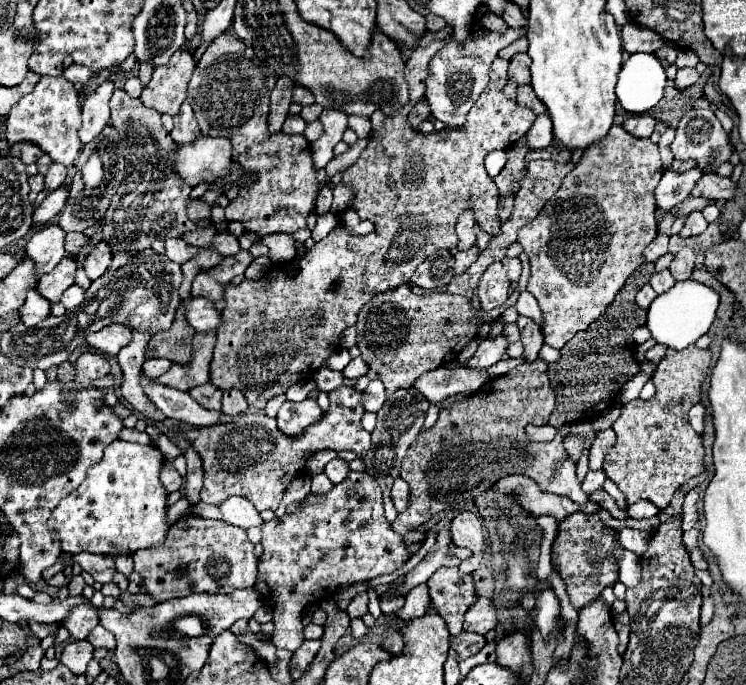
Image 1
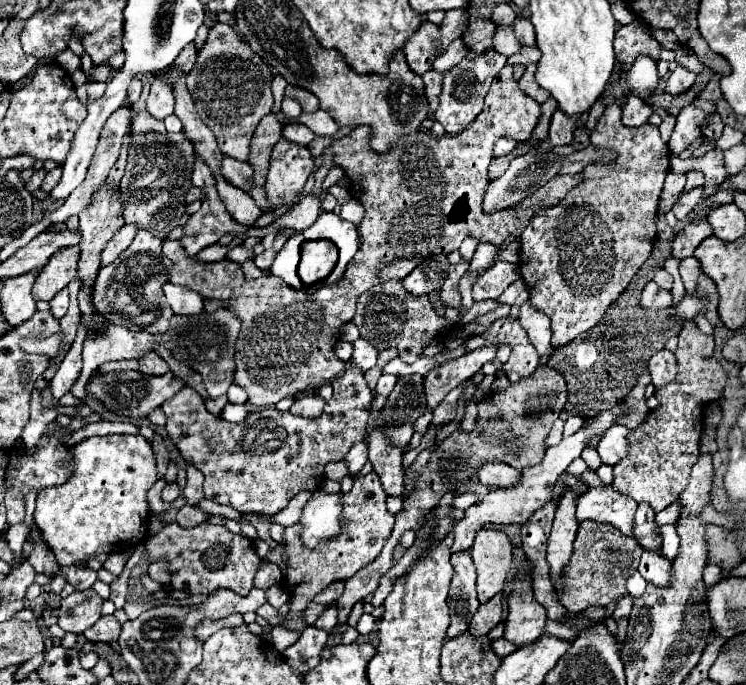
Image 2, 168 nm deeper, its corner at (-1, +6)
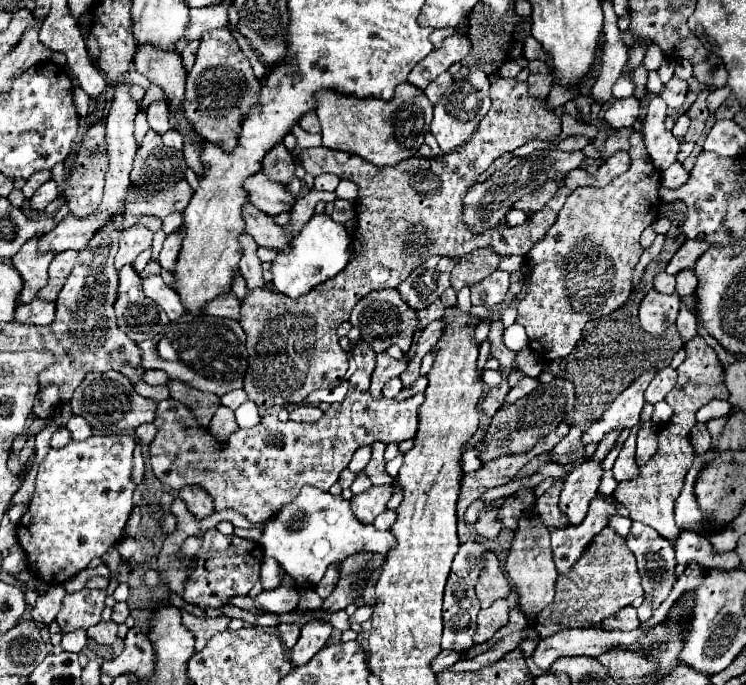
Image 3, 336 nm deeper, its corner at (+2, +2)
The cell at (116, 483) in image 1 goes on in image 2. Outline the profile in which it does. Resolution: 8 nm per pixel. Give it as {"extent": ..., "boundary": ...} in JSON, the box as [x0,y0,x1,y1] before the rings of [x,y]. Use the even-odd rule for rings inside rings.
{"extent":[35,435,157,565],"boundary":[[[143,435],[89,437],[73,445],[73,475],[61,487],[37,495],[35,523],[61,565],[77,565],[97,553],[125,553],[143,543],[149,527],[147,491],[157,481],[151,443]]]}

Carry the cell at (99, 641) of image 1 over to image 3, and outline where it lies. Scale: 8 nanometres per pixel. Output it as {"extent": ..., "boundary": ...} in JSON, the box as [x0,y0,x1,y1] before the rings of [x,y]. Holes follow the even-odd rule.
{"extent":[88,621,118,645],"boundary":[[[100,621],[98,625],[88,629],[88,637],[92,637],[96,643],[110,645],[116,641],[116,629],[118,629],[118,625],[114,621],[108,621],[108,623]]]}

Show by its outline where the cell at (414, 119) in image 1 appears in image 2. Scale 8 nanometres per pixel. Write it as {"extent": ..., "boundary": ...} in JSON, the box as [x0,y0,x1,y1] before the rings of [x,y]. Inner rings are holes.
{"extent":[423,69,441,115],"boundary":[[[431,69],[423,75],[423,81],[425,81],[425,97],[427,97],[427,103],[429,103],[429,115],[435,113],[437,105],[439,105],[439,93],[441,93],[441,73]]]}

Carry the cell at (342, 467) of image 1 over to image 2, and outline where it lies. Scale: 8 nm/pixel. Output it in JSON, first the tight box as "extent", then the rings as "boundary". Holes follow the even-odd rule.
{"extent":[343,441,367,475],"boundary":[[[363,441],[361,443],[355,443],[351,447],[351,451],[343,459],[343,463],[349,469],[349,475],[357,475],[361,471],[361,467],[365,465],[365,461],[367,461],[367,445]]]}

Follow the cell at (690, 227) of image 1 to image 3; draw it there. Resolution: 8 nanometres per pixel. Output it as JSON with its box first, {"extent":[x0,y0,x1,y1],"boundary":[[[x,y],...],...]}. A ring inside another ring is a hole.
{"extent":[666,239,710,275],"boundary":[[[688,239],[678,251],[676,255],[670,259],[668,267],[666,267],[666,273],[670,275],[676,275],[684,269],[694,269],[696,261],[710,249],[708,243],[702,243],[702,239]]]}

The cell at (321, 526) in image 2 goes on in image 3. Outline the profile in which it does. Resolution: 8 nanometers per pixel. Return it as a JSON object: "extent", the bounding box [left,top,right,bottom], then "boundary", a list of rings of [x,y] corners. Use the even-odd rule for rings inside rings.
{"extent":[260,485,394,587],"boundary":[[[304,485],[298,497],[306,499],[306,503],[294,501],[266,521],[266,543],[260,545],[264,549],[264,555],[274,557],[284,567],[284,571],[302,587],[318,585],[330,565],[342,565],[342,561],[350,555],[364,551],[386,555],[394,545],[394,537],[390,533],[378,533],[372,525],[362,525],[354,517],[350,501],[346,501],[342,495],[332,495],[312,485]],[[294,517],[302,519],[304,529],[292,529]]]}

